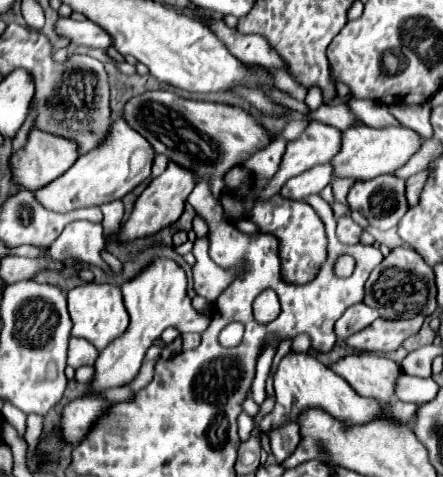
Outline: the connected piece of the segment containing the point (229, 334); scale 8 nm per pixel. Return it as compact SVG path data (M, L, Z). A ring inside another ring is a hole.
M232 322L220 332L218 342L222 346L236 346L236 344L242 342L242 336L244 336L244 326L240 322Z

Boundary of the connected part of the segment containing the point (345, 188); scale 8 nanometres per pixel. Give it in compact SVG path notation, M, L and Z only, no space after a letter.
M332 180L332 188L334 188L334 196L338 202L342 202L348 206L346 196L350 190L350 186L354 184L354 180Z

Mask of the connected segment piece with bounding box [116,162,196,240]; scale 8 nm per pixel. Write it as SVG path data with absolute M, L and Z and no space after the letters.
M168 162L166 170L158 178L152 178L148 188L140 194L132 216L128 218L128 222L120 228L120 232L116 236L120 240L134 240L134 238L154 234L164 226L170 226L172 222L176 222L180 218L180 214L184 210L184 202L190 196L194 184L196 184L196 172L188 172L188 168L180 168L180 164Z

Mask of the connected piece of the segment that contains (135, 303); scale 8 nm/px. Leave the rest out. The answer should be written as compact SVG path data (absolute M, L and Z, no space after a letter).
M154 258L138 276L122 284L122 296L124 296L124 306L130 314L130 326L120 338L116 338L108 348L100 352L94 364L96 376L92 382L92 390L104 390L110 386L122 386L130 382L138 374L146 350L152 346L156 338L160 338L160 334L168 326L176 328L180 334L184 332L202 334L208 328L211 318L198 314L192 308L190 298L186 294L186 286L188 278L184 268L170 258Z

